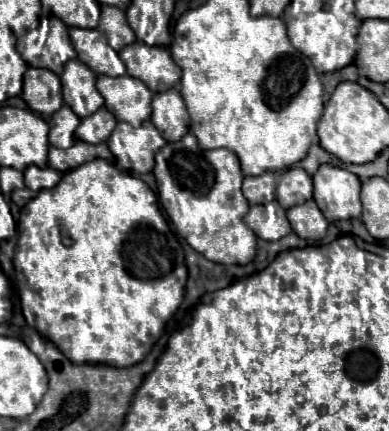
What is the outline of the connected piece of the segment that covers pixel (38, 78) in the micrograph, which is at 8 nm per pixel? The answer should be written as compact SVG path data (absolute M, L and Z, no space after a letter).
M29 67L27 75L23 77L23 95L25 103L43 117L53 115L61 105L61 79L47 69Z

